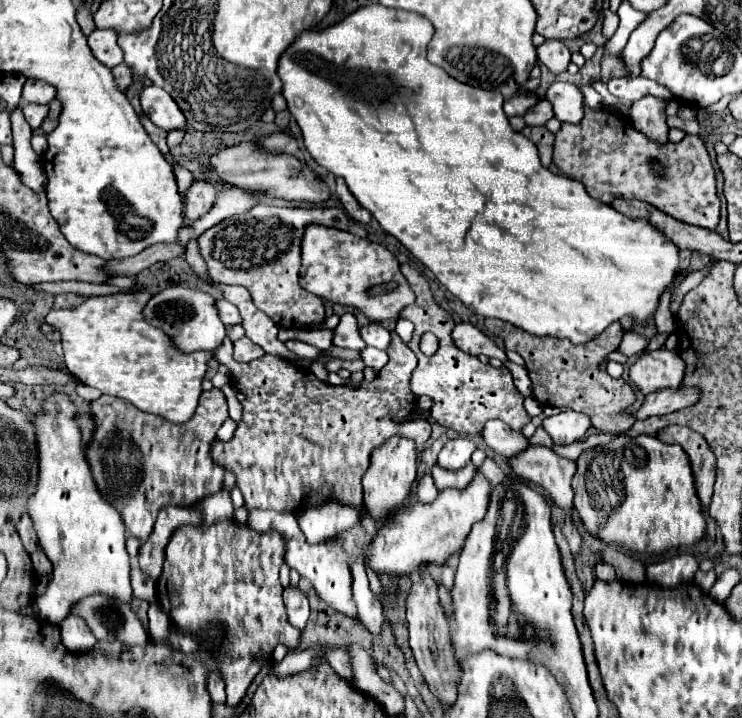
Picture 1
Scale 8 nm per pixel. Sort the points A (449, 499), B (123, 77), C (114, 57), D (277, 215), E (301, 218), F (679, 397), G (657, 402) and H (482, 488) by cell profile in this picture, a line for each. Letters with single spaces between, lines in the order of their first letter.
A H
B
C
D E
F G

